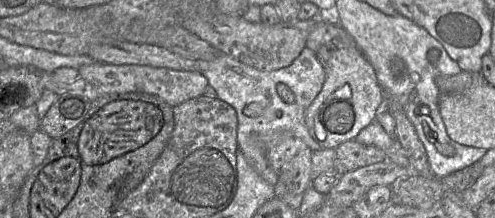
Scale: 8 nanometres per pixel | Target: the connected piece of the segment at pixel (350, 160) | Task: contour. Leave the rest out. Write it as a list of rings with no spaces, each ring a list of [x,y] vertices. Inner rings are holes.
[[[355,140],[340,144],[335,150],[335,174],[338,176],[366,167],[387,158],[386,152],[372,145],[364,145]]]

